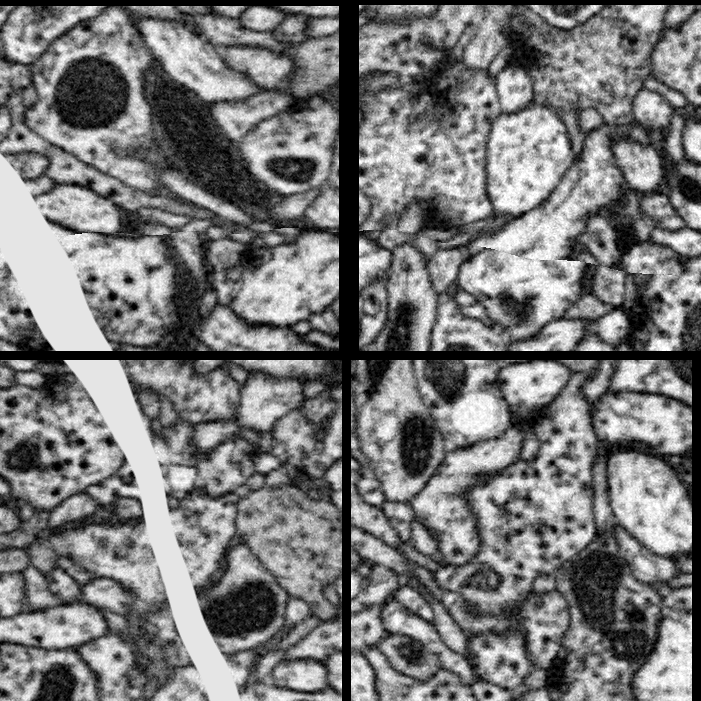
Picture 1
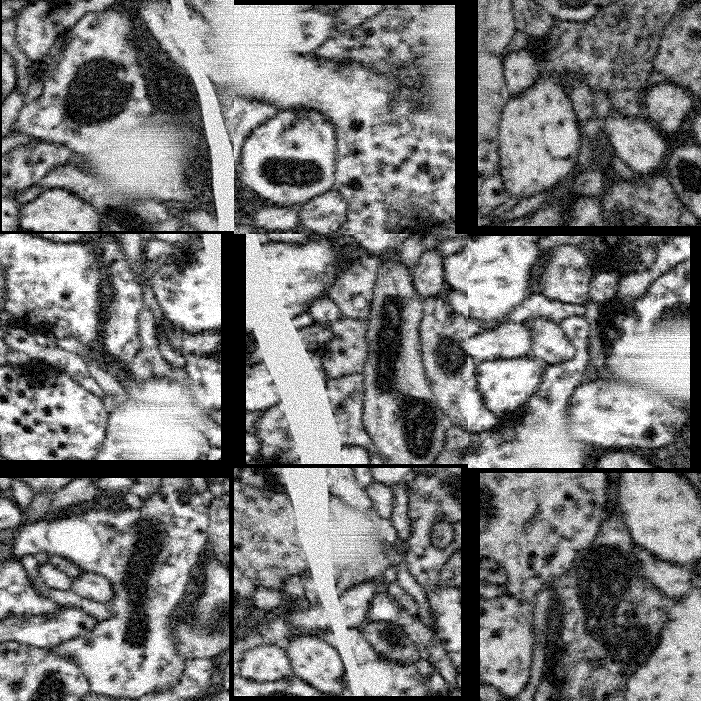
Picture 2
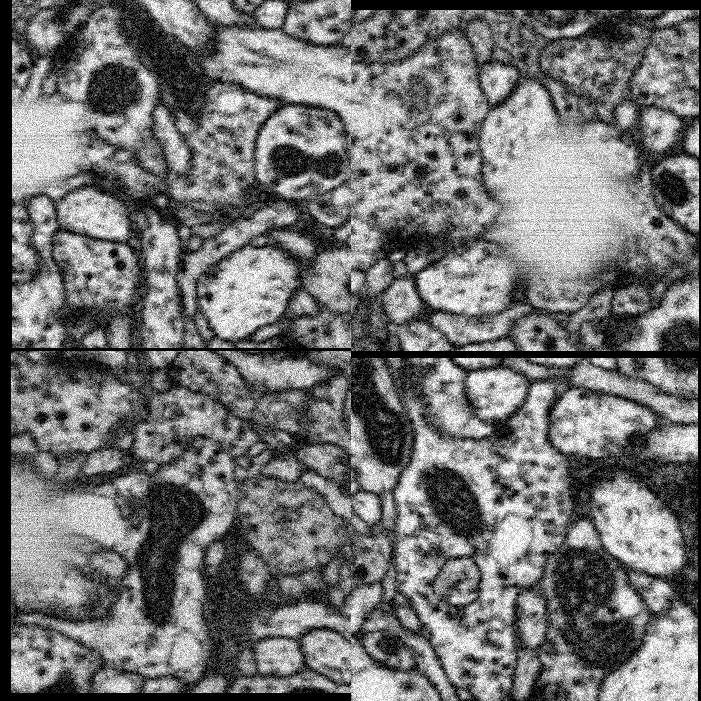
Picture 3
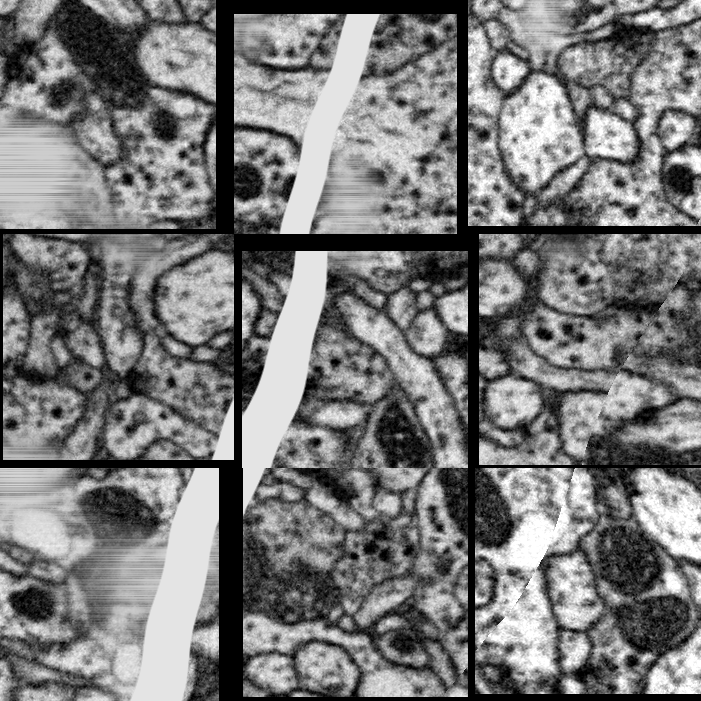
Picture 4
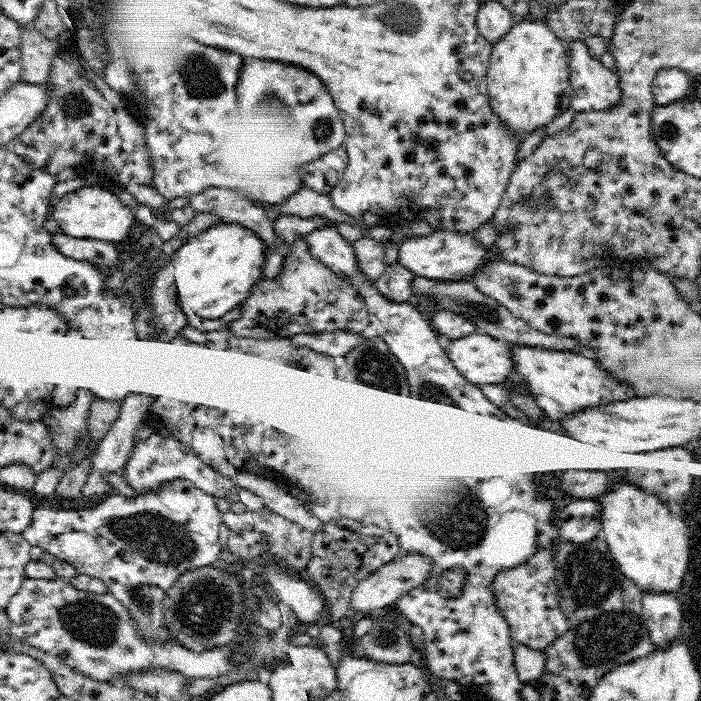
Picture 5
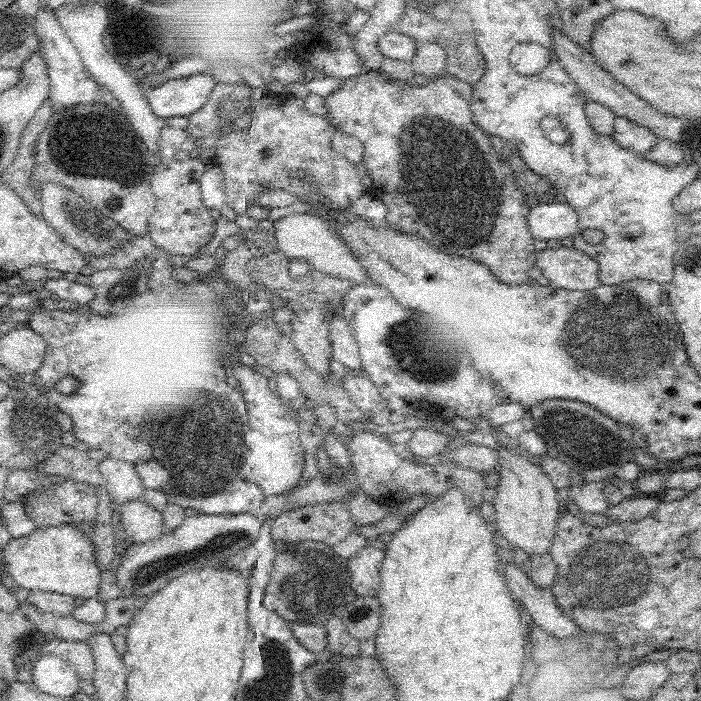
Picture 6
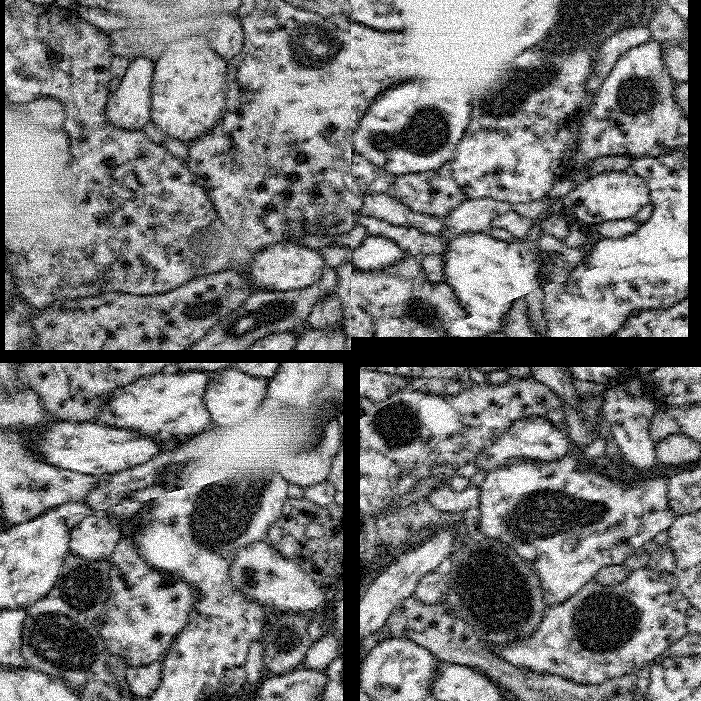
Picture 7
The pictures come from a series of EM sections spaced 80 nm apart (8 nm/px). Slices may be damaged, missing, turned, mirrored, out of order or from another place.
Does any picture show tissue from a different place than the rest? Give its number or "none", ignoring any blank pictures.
6

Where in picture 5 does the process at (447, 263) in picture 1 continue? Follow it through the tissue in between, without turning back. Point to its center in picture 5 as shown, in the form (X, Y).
(396, 284)

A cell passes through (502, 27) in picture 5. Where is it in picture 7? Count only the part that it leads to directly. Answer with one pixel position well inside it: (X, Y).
(225, 35)

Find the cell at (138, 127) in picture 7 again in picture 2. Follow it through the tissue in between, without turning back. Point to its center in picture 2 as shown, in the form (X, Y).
(634, 141)

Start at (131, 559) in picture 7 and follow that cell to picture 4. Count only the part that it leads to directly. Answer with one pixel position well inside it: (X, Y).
(571, 578)

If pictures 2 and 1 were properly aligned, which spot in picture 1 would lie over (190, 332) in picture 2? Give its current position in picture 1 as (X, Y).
(246, 332)

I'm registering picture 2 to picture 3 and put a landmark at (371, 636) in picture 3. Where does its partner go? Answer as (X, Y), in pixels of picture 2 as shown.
(373, 623)

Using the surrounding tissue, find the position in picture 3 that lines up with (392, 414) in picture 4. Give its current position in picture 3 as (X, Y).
(363, 386)

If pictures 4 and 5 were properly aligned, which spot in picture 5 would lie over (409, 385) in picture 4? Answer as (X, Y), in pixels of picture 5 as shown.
(382, 322)

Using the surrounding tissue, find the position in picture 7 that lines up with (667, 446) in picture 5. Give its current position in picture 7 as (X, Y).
(36, 467)

